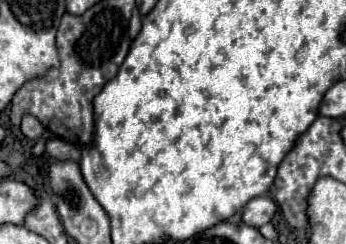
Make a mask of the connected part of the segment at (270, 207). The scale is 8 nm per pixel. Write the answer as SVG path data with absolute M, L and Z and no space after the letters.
M261 195L261 197L251 199L245 205L245 209L243 209L243 221L247 225L251 225L251 227L263 227L263 225L267 225L273 219L275 211L277 211L275 201L271 197L267 197L267 195Z

